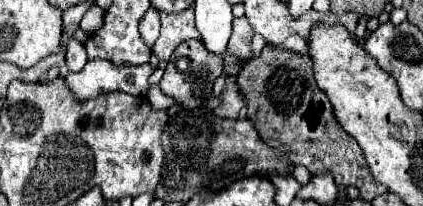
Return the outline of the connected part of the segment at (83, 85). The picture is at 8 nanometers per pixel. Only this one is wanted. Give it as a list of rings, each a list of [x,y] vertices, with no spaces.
[[[87,61],[79,73],[69,73],[67,83],[79,101],[93,99],[101,93],[123,91],[133,97],[147,95],[153,67],[147,65],[111,65],[111,61]]]

